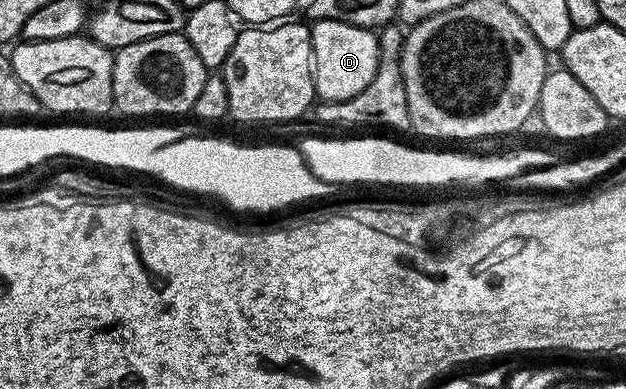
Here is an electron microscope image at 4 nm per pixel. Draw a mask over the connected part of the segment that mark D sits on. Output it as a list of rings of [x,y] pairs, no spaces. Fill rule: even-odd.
[[[317,20],[311,30],[311,73],[315,83],[315,94],[320,101],[336,104],[351,100],[369,82],[379,69],[379,38],[372,29],[353,26],[340,20]]]

